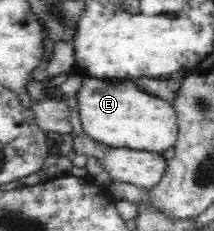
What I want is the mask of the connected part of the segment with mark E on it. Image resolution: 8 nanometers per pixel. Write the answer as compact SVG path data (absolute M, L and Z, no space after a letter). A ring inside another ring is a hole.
M92 78L83 81L77 93L84 135L110 148L164 153L176 145L177 114L170 102L137 88L133 80Z

